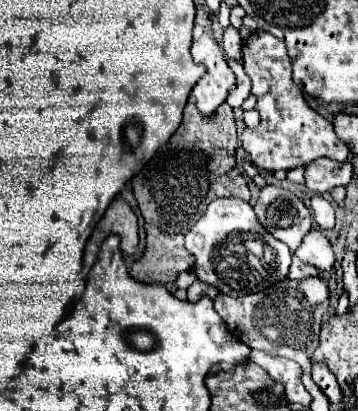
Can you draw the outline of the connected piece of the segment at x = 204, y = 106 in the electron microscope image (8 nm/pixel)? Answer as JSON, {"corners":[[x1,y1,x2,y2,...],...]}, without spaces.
{"corners":[[204,33,192,43,192,59,206,67,206,75,192,89,192,97,202,115,212,117,226,101,230,89,236,85,236,75,228,67,222,47,212,35]]}

